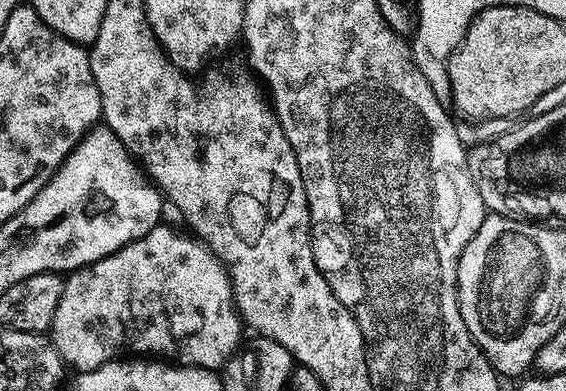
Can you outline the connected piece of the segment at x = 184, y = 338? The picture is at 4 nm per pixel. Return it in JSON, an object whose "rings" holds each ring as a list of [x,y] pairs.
{"rings":[[[164,222],[143,238],[132,240],[130,244],[124,244],[118,252],[112,252],[110,256],[105,256],[101,260],[96,260],[93,264],[88,264],[85,268],[79,268],[75,272],[68,273],[64,277],[63,298],[59,298],[59,306],[55,306],[55,318],[51,329],[51,339],[55,350],[61,356],[66,365],[69,364],[77,372],[90,372],[99,366],[103,366],[107,361],[114,359],[121,354],[148,354],[153,358],[164,358],[169,362],[176,362],[181,366],[192,366],[194,368],[207,368],[210,370],[224,369],[230,360],[236,357],[242,347],[241,328],[243,321],[238,313],[237,305],[233,300],[233,281],[225,267],[213,252],[206,248],[200,240],[192,235],[184,236],[181,230],[170,226]]]}

